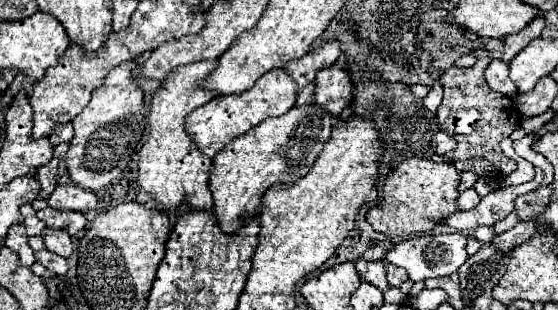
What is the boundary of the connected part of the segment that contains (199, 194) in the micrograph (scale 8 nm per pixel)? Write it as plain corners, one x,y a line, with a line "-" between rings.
195,62
193,66
181,66
163,82
163,86
153,94
151,112
149,112
149,138
143,144
139,152
139,186
159,202
161,210
171,218
171,224
175,224
175,218
179,214
181,206
187,206
191,210
211,210
213,198
209,192
209,166
211,158
201,154
197,146
191,142
191,138
185,132
183,120
185,116
195,110
197,106
203,106
215,94
199,86
197,82
203,80
213,68
215,62

